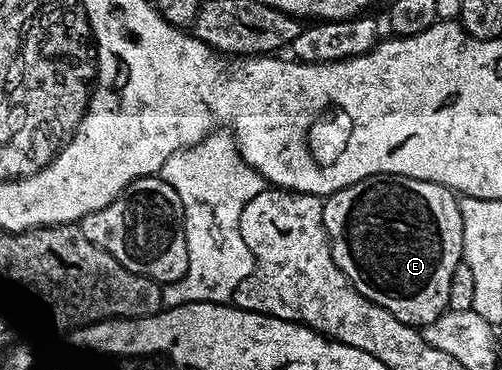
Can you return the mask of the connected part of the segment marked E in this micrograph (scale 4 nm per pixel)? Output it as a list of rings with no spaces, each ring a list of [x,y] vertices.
[[[368,176],[366,180],[355,182],[335,194],[324,197],[323,222],[329,235],[329,245],[331,254],[335,258],[335,266],[339,266],[339,270],[343,270],[343,274],[347,274],[347,278],[353,283],[355,290],[359,290],[359,294],[363,294],[363,298],[367,298],[372,304],[383,306],[391,314],[395,314],[395,318],[399,318],[399,322],[414,326],[424,326],[435,322],[435,318],[443,315],[449,307],[451,276],[455,274],[455,266],[463,263],[463,218],[459,214],[457,201],[458,197],[453,191],[444,188],[442,184],[406,176]]]

